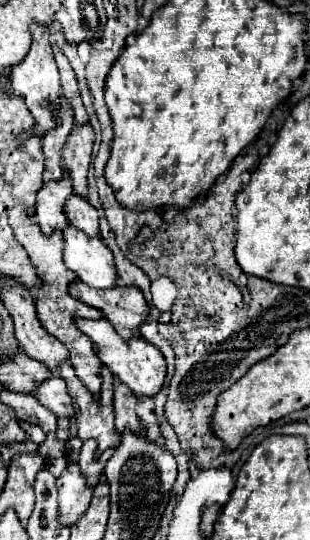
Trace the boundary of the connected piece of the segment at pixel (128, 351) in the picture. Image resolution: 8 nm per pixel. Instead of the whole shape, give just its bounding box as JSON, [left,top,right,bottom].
[77,320,167,398]

